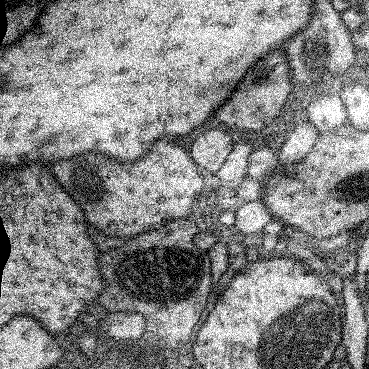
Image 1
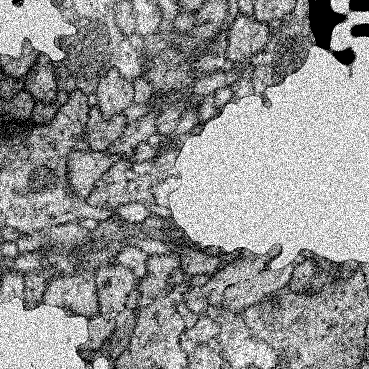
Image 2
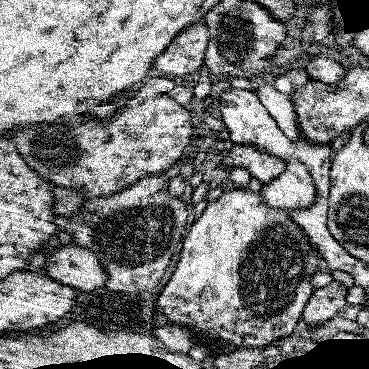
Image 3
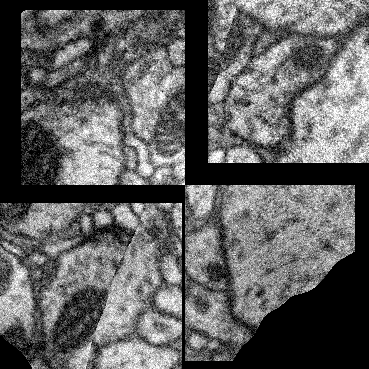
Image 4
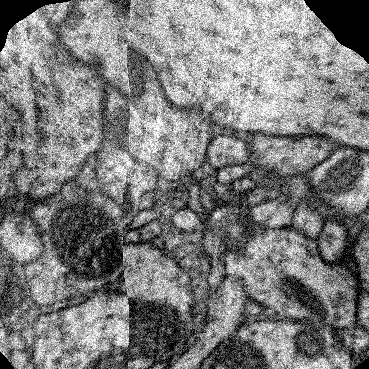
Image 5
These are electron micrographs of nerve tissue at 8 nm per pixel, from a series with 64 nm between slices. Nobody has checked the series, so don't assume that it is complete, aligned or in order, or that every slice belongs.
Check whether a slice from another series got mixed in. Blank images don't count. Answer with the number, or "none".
2

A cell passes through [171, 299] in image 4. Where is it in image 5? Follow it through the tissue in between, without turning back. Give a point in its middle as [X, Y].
[308, 223]

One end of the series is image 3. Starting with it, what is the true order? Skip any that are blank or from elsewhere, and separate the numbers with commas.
3, 5, 1, 4

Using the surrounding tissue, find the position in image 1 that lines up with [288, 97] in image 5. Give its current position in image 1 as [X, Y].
[203, 60]

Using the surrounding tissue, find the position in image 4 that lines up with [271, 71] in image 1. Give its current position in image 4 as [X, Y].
[207, 275]

